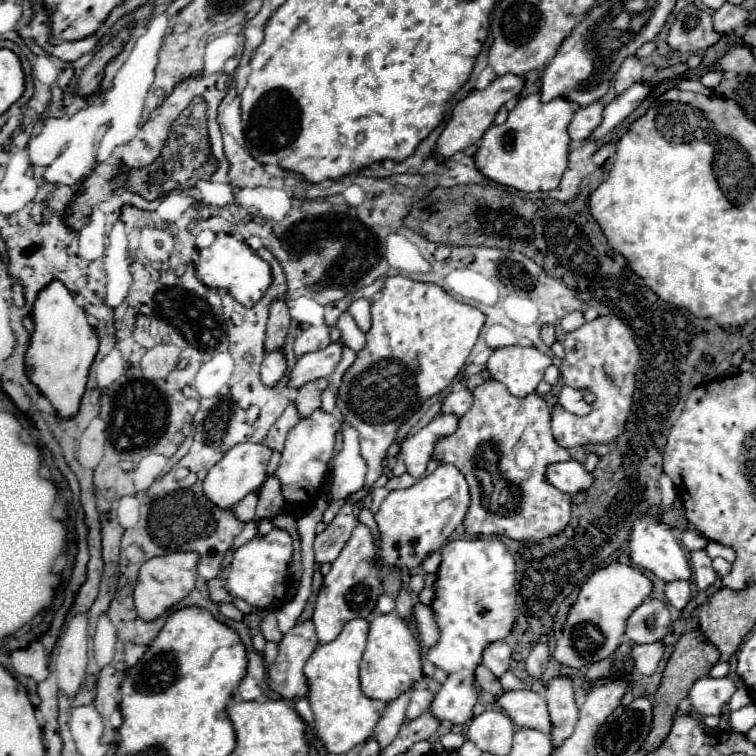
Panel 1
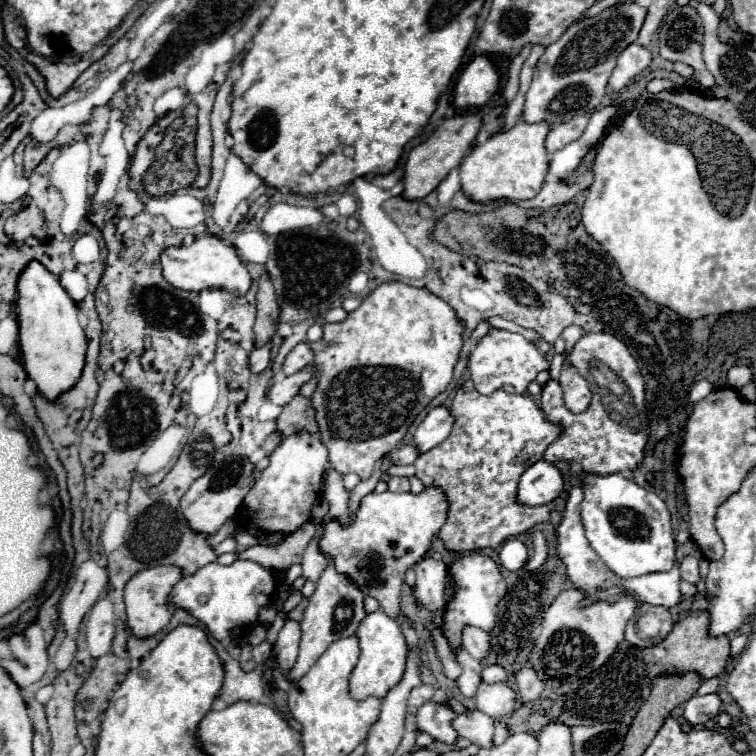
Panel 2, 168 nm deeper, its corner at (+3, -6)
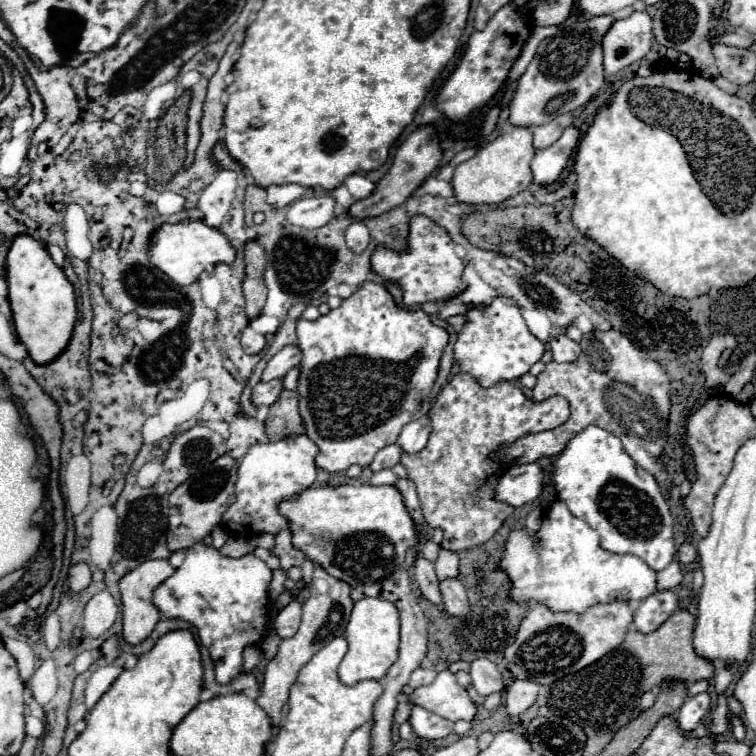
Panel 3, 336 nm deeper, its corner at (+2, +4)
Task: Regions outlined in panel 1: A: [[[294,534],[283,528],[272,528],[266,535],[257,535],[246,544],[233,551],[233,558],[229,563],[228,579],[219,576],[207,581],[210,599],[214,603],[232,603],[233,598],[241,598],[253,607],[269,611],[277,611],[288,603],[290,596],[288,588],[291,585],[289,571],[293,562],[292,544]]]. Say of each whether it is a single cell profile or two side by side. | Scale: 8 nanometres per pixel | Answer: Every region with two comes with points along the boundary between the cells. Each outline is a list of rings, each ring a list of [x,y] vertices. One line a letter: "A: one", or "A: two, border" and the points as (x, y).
A: one

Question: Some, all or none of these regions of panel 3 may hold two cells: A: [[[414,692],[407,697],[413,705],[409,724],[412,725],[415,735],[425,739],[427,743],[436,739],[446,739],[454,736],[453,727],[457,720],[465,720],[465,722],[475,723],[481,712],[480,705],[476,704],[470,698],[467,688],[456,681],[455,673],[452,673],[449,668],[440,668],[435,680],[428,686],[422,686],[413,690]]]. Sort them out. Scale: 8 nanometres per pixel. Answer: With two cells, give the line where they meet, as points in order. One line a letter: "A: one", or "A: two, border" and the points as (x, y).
A: two, border (413, 705), (421, 705), (453, 722)

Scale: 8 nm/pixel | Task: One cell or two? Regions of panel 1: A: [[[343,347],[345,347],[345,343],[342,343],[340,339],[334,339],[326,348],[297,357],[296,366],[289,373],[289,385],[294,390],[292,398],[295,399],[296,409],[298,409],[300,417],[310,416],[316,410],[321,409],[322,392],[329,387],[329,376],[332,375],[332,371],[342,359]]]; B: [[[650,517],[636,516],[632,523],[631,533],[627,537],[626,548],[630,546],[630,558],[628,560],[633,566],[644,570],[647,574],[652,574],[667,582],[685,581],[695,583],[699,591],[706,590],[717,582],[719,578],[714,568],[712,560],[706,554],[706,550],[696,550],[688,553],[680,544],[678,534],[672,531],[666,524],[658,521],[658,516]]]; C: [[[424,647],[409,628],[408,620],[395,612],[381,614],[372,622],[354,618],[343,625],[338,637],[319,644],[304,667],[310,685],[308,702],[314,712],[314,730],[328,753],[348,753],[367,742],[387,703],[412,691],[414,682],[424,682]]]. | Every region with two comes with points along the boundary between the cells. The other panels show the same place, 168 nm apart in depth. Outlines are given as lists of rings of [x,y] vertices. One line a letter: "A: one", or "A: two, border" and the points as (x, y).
A: two, border (328, 377), (318, 377), (294, 390)
B: two, border (688, 553), (688, 561), (692, 570), (692, 581)
C: two, border (370, 622), (366, 645), (358, 667), (359, 686), (368, 697), (386, 703)

